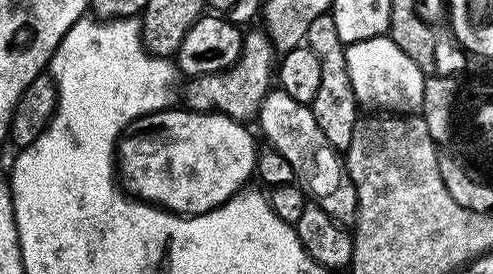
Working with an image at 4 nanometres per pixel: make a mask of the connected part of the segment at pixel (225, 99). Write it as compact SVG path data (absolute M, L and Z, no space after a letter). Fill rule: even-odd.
M247 30L244 35L244 50L235 63L226 71L211 75L195 75L186 87L185 106L192 111L227 115L229 119L250 121L258 114L261 103L272 90L272 80L276 75L276 52L274 42L265 30Z

